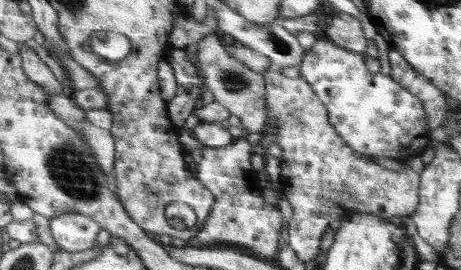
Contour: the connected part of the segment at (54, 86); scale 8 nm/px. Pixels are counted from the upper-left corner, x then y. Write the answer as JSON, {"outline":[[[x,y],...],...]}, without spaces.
{"outline":[[[24,42],[19,43],[21,48],[20,55],[23,57],[25,71],[28,73],[28,77],[32,79],[32,82],[39,83],[51,95],[65,93],[67,89],[56,80],[52,71],[40,59],[38,52],[25,44]]]}

